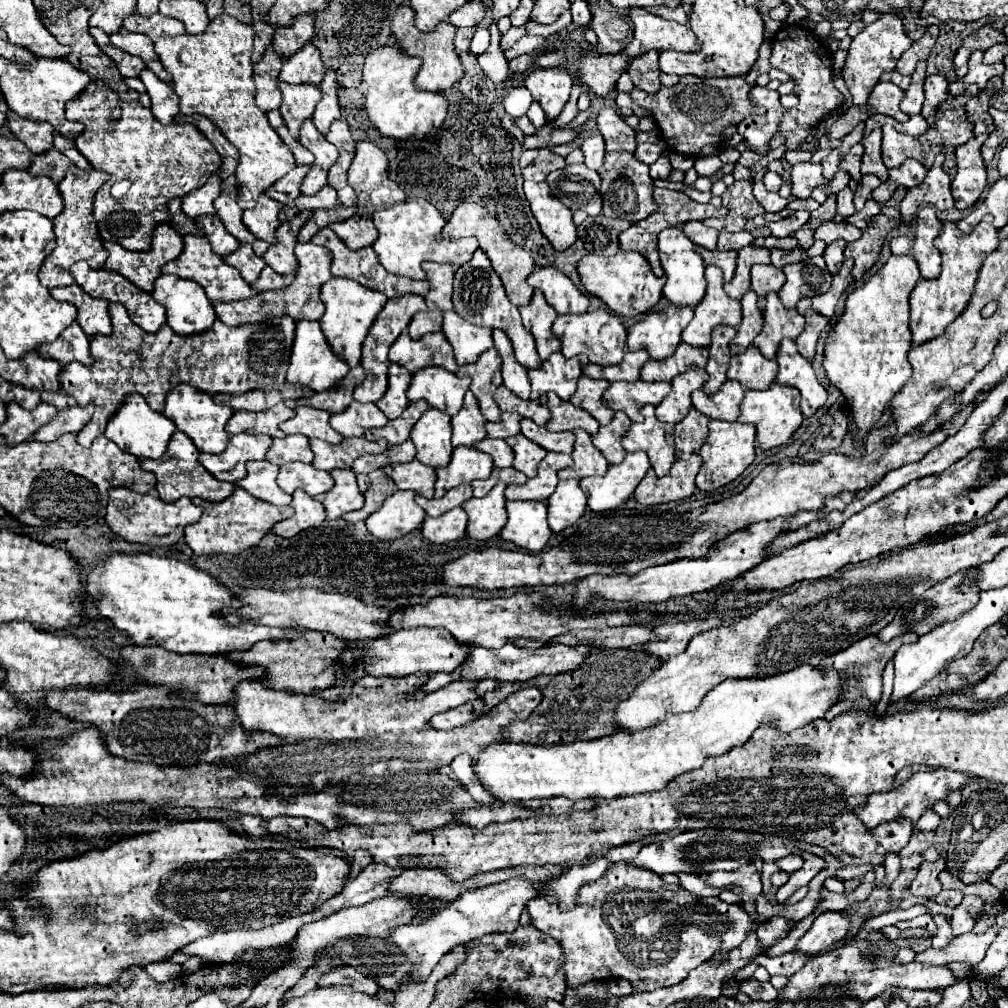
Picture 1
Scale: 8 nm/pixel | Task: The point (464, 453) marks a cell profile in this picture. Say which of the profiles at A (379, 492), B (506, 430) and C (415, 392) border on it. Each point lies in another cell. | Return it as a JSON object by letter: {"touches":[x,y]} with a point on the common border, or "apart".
{"A":"apart","B":"apart","C":"apart"}

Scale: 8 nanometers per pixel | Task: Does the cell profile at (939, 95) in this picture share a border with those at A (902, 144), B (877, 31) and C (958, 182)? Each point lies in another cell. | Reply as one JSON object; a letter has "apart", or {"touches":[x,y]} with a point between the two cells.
{"A":{"touches":[936,110]},"B":"apart","C":"apart"}

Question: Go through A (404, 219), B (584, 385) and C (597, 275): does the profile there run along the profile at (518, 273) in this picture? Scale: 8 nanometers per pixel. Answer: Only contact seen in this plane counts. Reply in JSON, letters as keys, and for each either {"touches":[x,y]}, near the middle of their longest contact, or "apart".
{"A":{"touches":[475,238]},"B":"apart","C":"apart"}

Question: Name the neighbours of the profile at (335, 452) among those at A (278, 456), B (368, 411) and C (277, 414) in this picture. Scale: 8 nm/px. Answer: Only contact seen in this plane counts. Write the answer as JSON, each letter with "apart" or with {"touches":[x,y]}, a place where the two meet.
{"A":{"touches":[311,450]},"B":{"touches":[354,436]},"C":"apart"}

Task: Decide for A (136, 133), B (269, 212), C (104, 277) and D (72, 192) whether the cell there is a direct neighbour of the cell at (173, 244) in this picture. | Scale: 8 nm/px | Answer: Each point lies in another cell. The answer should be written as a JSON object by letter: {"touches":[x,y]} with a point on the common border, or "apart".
{"A":{"touches":[136,250]},"B":"apart","C":{"touches":[127,279]},"D":{"touches":[107,253]}}

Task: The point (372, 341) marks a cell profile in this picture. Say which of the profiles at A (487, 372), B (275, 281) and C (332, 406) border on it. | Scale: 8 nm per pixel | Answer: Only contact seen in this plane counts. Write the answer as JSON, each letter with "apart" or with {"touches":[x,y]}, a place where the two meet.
{"A":"apart","B":"apart","C":{"touches":[361,381]}}

